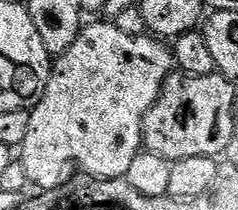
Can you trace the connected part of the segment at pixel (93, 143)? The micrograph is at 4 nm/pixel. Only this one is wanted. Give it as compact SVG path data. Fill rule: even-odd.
M104 21L105 23L93 23L82 26L79 37L77 38L77 47L101 47L101 63L65 63L69 61L57 61L52 64L49 72L49 84L41 98L38 99L36 107L29 111L31 117L31 125L27 129L27 141L23 141L23 145L19 149L19 161L23 165L23 169L27 169L27 177L30 184L35 188L41 187L42 192L56 191L63 182L61 170L69 167L74 163L81 171L86 171L86 176L95 179L124 179L127 169L131 169L131 161L135 161L135 157L143 149L141 134L143 133L143 117L147 113L147 109L151 109L151 105L155 103L163 85L167 81L167 77L174 74L175 64L173 61L173 52L162 40L146 33L139 37L131 37L131 33L123 33L123 29L119 29L116 22Z

